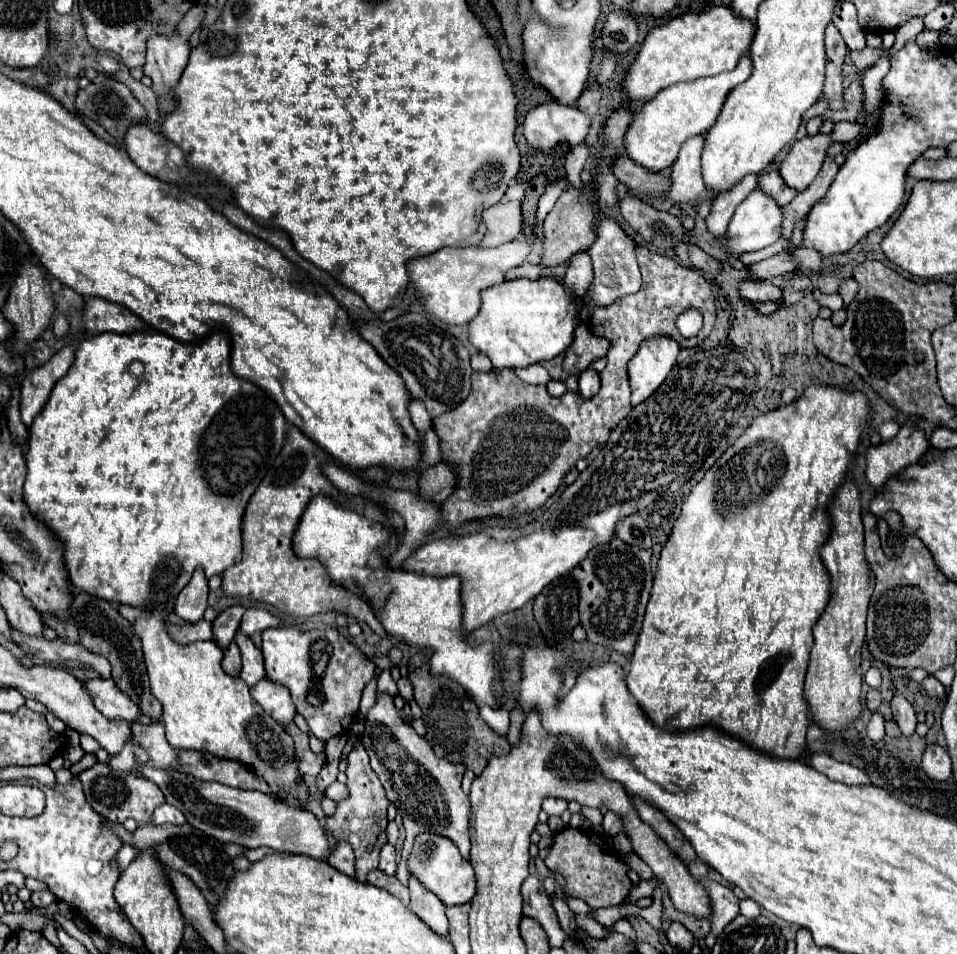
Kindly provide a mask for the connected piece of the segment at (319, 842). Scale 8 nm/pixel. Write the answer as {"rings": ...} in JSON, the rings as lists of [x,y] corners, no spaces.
{"rings":[[[134,746],[134,758],[136,758],[136,768],[134,768],[136,774],[156,782],[166,802],[182,810],[182,814],[194,828],[218,838],[224,844],[234,842],[244,848],[268,846],[284,854],[304,854],[320,860],[326,860],[332,850],[322,826],[318,824],[316,816],[308,810],[294,808],[284,802],[276,802],[262,792],[230,788],[230,786],[222,786],[220,782],[198,780],[178,770],[162,770],[156,766],[148,766],[150,756],[140,746]]]}

